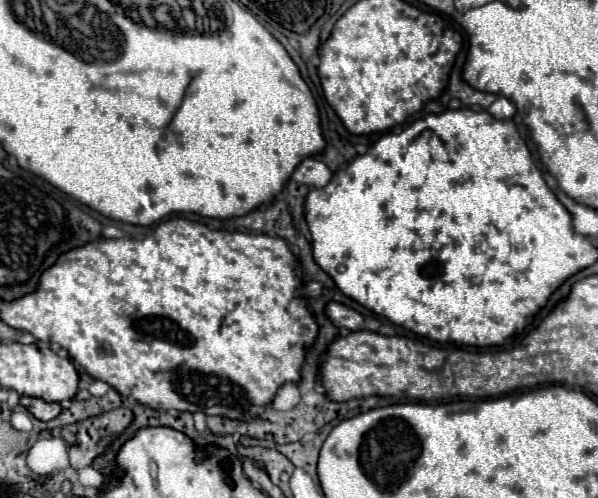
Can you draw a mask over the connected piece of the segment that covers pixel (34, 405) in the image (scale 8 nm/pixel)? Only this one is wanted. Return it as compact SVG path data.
M21 397L21 401L19 401L31 415L35 415L37 419L41 419L41 421L49 421L49 419L53 419L53 417L57 417L59 413L61 413L61 405L59 403L47 403L47 401L43 401L43 399L39 399L39 397Z

